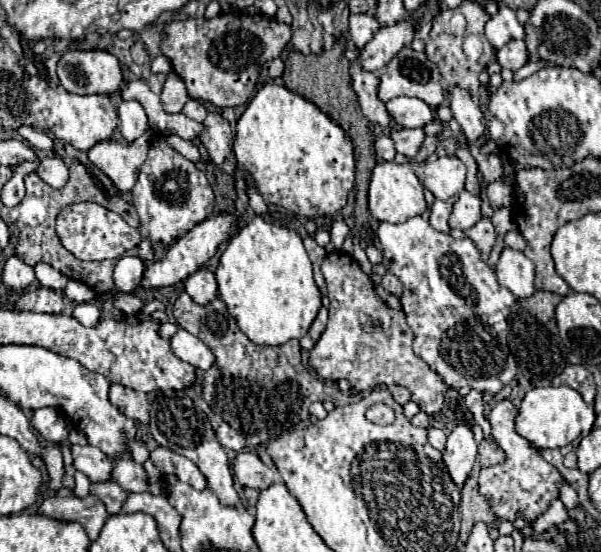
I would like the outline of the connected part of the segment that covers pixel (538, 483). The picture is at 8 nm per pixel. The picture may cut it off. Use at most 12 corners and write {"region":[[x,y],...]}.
{"region":[[493,406],[501,464],[479,492],[497,518],[533,524],[567,482],[515,432],[519,410]]}

